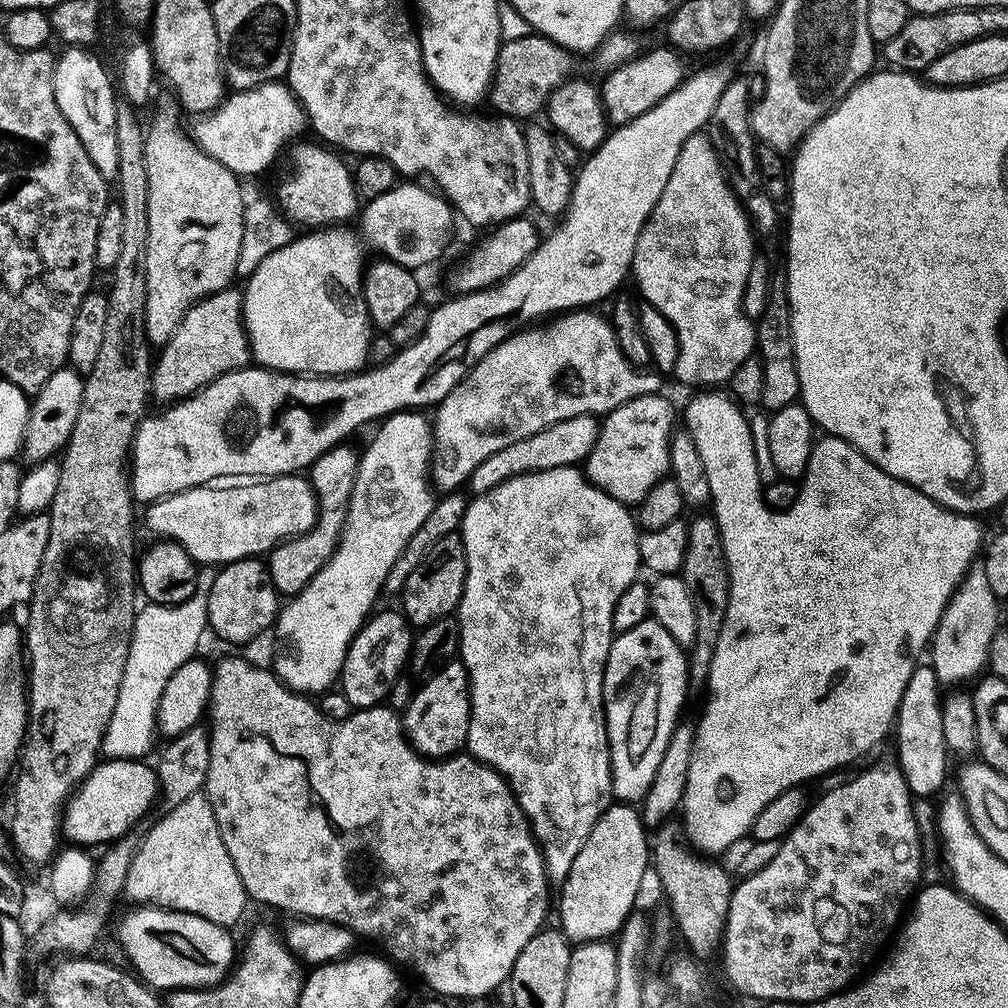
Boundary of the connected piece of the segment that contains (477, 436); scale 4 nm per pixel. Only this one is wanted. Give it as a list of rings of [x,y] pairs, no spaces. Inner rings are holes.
[[[572,310],[566,319],[568,321],[556,318],[545,328],[532,326],[508,336],[494,350],[487,352],[472,367],[471,373],[435,407],[436,414],[431,421],[434,447],[430,482],[439,493],[457,491],[469,481],[473,470],[492,454],[551,424],[576,415],[600,418],[634,398],[655,396],[661,391],[661,373],[655,370],[644,372],[648,370],[631,364],[618,346],[611,323],[605,317],[603,320],[596,310]]]

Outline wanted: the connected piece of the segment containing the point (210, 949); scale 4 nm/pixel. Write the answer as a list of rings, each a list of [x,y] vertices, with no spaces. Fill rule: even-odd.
[[[133,908],[136,909],[121,918],[116,936],[132,959],[135,975],[149,988],[211,988],[232,971],[238,959],[238,944],[232,941],[223,923],[189,912],[173,912],[170,908]]]

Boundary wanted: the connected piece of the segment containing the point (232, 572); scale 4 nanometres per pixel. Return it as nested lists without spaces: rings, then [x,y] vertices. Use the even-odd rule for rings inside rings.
[[[260,558],[235,560],[223,565],[216,573],[208,598],[208,628],[232,644],[244,644],[262,635],[267,628],[269,631],[282,607],[281,597],[268,573],[268,565]]]

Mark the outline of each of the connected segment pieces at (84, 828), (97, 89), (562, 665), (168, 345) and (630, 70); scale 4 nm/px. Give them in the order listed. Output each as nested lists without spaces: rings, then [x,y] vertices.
[[[105,759],[103,762],[97,763],[91,774],[76,787],[76,791],[68,797],[68,803],[64,805],[62,813],[62,836],[69,845],[72,846],[89,846],[88,844],[104,844],[103,846],[111,845],[120,837],[127,835],[133,831],[132,827],[147,814],[152,808],[152,803],[157,803],[160,784],[156,780],[156,769],[151,763],[146,763],[143,759]]]
[[[68,46],[52,65],[51,99],[56,99],[60,116],[72,127],[76,140],[85,148],[87,159],[93,161],[101,177],[112,178],[116,174],[116,106],[118,97],[112,89],[112,80],[98,57],[84,46]]]
[[[565,467],[554,469],[542,469],[540,472],[523,473],[520,476],[514,476],[502,482],[494,489],[488,492],[481,492],[473,495],[467,501],[467,508],[464,516],[461,518],[458,535],[460,541],[464,543],[464,553],[466,554],[466,578],[464,579],[464,589],[462,590],[462,598],[460,599],[460,607],[454,613],[454,619],[460,626],[460,650],[459,659],[468,668],[468,681],[470,682],[470,730],[468,731],[467,751],[476,760],[488,764],[495,770],[506,777],[509,784],[512,785],[513,792],[516,793],[516,800],[523,810],[524,816],[528,820],[528,824],[532,827],[532,835],[542,845],[544,853],[544,863],[548,866],[548,879],[552,882],[562,882],[566,879],[570,872],[570,866],[574,863],[574,858],[578,855],[578,850],[582,848],[582,844],[586,842],[587,835],[590,830],[594,829],[594,824],[598,822],[598,818],[613,803],[612,794],[612,763],[610,762],[610,746],[608,745],[608,731],[606,730],[606,722],[604,721],[604,667],[608,661],[610,654],[610,646],[614,639],[612,630],[612,619],[614,618],[614,606],[618,602],[618,598],[622,598],[622,590],[626,590],[626,586],[630,586],[637,579],[636,571],[641,571],[640,563],[640,538],[641,533],[638,531],[637,521],[630,513],[629,505],[618,502],[614,498],[610,498],[610,494],[603,492],[598,486],[594,486],[592,481],[579,467]]]
[[[229,286],[216,292],[213,296],[193,304],[184,313],[182,322],[174,330],[174,334],[159,349],[152,366],[152,383],[150,396],[153,401],[175,402],[196,395],[201,388],[217,380],[222,374],[245,367],[250,360],[250,341],[248,331],[244,329],[244,294],[239,287]]]
[[[663,47],[654,52],[645,51],[636,59],[612,69],[603,77],[604,84],[599,85],[600,103],[605,116],[608,117],[609,125],[628,124],[634,118],[638,118],[638,114],[646,114],[646,110],[662,102],[662,98],[666,98],[686,79],[684,64],[680,61],[683,60],[681,53],[671,47]]]

